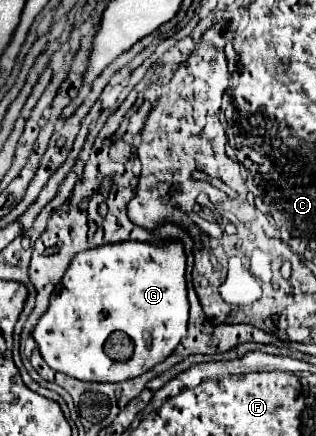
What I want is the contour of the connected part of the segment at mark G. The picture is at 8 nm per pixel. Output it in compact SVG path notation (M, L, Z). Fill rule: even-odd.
M123 241L83 251L71 261L71 267L51 297L47 313L33 331L33 339L37 341L39 351L51 369L79 381L119 383L139 377L167 359L187 333L187 317L189 301L183 245L179 241L169 241L165 245Z

